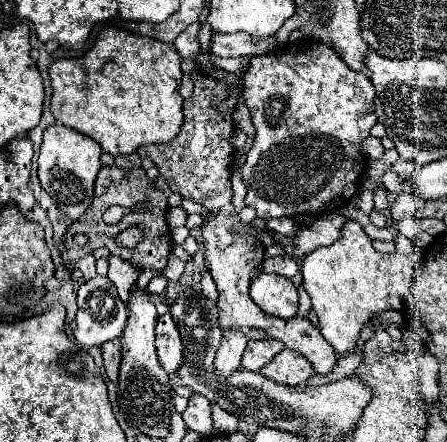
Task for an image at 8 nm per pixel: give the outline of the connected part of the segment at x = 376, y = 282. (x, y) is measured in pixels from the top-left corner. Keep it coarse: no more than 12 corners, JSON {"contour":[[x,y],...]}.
{"contour":[[358,222],[302,258],[318,330],[338,354],[402,306],[418,258],[376,252]]}

